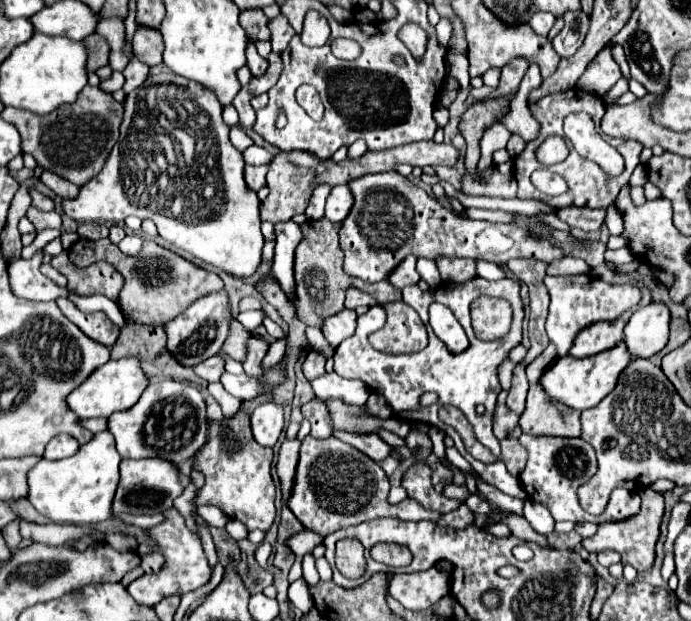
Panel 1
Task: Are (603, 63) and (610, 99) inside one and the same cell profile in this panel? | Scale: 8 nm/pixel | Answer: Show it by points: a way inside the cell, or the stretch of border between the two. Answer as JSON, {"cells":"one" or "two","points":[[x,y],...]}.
{"cells":"two","points":[[602,97],[622,78]]}

